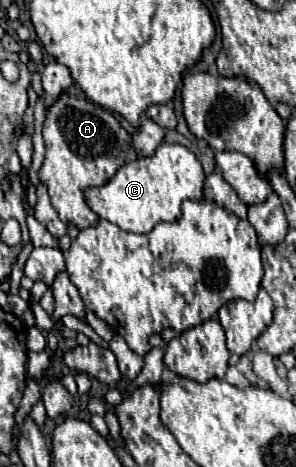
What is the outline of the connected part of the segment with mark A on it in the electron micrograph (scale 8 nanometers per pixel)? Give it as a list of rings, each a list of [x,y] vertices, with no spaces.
[[[63,92],[45,114],[43,122],[43,140],[45,140],[45,160],[37,172],[39,184],[47,186],[51,206],[59,212],[59,218],[65,224],[75,224],[77,228],[87,228],[97,222],[95,212],[85,204],[83,188],[105,184],[119,166],[137,158],[131,148],[129,134],[115,116],[85,100],[77,98],[71,92]]]

